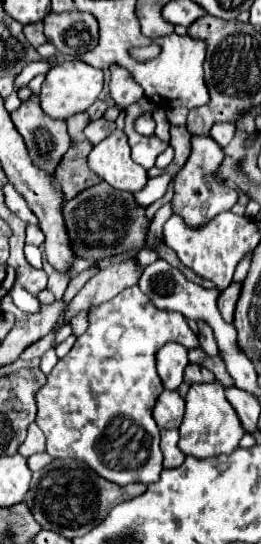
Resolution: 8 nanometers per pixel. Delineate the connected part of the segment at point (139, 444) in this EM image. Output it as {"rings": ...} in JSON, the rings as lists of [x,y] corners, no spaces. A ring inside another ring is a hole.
{"rings":[[[138,285],[124,289],[110,301],[90,307],[88,321],[88,331],[76,339],[72,351],[52,369],[46,385],[36,393],[36,425],[46,435],[46,451],[54,459],[78,459],[118,485],[156,483],[162,473],[162,451],[160,429],[152,419],[152,407],[164,391],[156,371],[156,353],[168,341],[184,343],[188,349],[200,347],[198,337],[188,327],[184,315],[156,309]]]}

